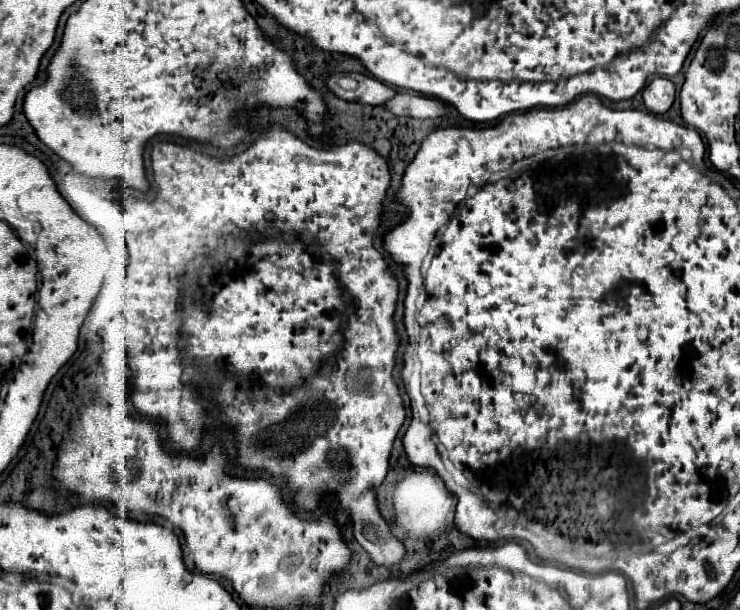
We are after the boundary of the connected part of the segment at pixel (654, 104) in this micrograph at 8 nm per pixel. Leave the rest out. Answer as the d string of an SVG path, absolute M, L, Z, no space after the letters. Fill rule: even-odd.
M654 78L642 92L644 104L654 114L664 114L672 104L676 96L676 88L668 78Z

